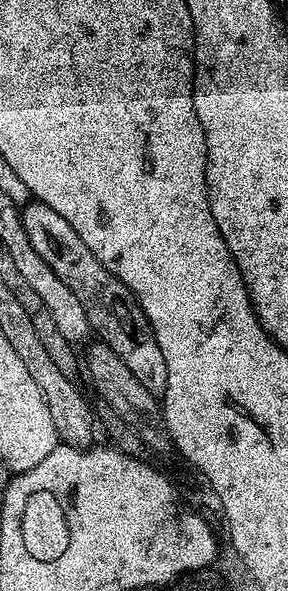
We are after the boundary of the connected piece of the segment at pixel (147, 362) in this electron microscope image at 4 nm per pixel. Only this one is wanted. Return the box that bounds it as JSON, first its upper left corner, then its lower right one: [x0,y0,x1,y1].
[20,201,167,396]

